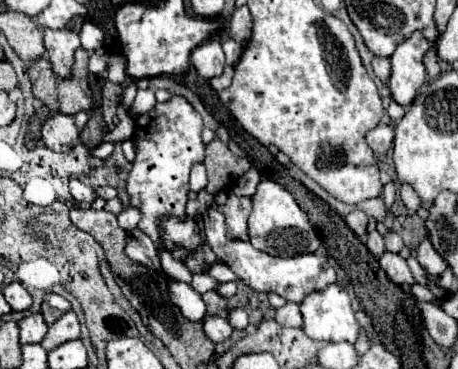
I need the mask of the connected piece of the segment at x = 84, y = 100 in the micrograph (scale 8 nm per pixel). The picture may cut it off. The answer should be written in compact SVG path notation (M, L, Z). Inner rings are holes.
M78 48L74 54L72 76L58 82L58 104L62 114L76 114L80 110L90 110L92 96L88 88L88 52Z

